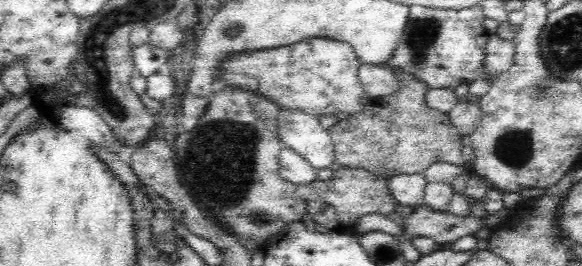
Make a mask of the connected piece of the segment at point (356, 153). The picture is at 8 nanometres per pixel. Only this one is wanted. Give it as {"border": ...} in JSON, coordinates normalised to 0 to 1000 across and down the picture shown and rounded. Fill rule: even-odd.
{"border":[[[675,259],[672,271],[686,297],[687,335],[680,350],[637,376],[622,417],[562,485],[576,560],[576,609],[589,628],[624,635],[643,665],[663,677],[684,654],[725,654],[729,635],[753,605],[801,624],[794,586],[794,504],[777,470],[771,429],[746,417],[735,398],[732,372],[737,331],[715,286],[698,278],[691,263]]]}

